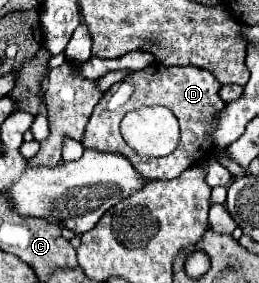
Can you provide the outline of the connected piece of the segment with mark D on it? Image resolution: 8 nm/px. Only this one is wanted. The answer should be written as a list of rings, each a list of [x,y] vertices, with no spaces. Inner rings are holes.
[[[152,64],[144,70],[132,72],[124,81],[116,83],[110,87],[108,92],[104,92],[102,100],[96,104],[86,134],[84,134],[84,148],[96,148],[100,152],[118,152],[124,154],[132,166],[146,176],[148,180],[170,180],[180,176],[186,168],[194,166],[194,162],[202,162],[210,156],[212,152],[212,124],[216,122],[216,116],[224,110],[224,102],[218,96],[222,84],[208,72],[200,70],[196,66],[162,66],[162,64]],[[140,106],[166,106],[172,110],[172,114],[180,122],[180,144],[178,148],[166,156],[166,158],[130,158],[130,146],[124,142],[120,134],[120,120],[128,110],[140,108]]]

